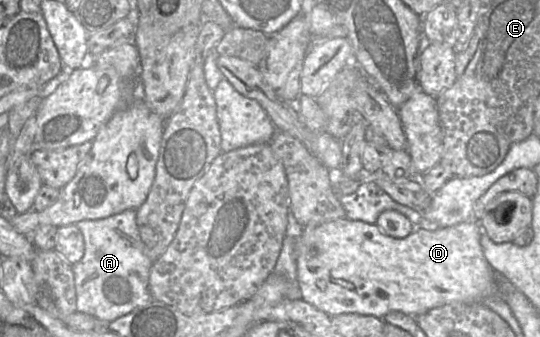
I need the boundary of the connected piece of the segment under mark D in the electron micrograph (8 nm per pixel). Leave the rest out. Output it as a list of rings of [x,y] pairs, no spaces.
[[[342,218],[326,222],[313,228],[303,228],[302,234],[295,241],[295,260],[297,266],[297,283],[301,290],[302,299],[315,308],[334,317],[341,314],[360,314],[383,318],[390,312],[401,312],[412,317],[417,317],[427,311],[450,303],[483,303],[492,296],[500,296],[498,276],[484,256],[480,237],[483,230],[476,221],[469,220],[454,226],[427,230],[419,228],[405,238],[397,239],[385,235],[376,224],[368,224],[360,220]]]

